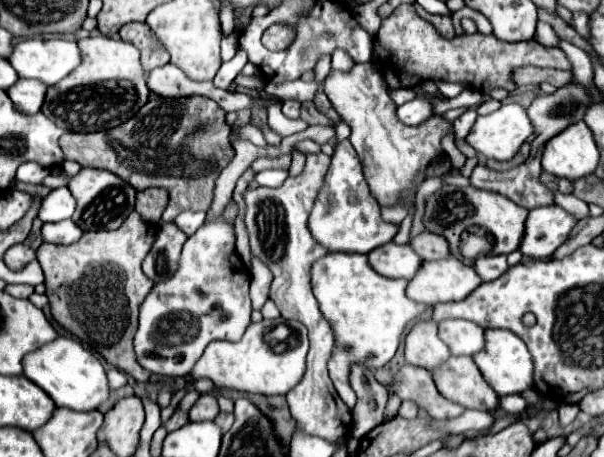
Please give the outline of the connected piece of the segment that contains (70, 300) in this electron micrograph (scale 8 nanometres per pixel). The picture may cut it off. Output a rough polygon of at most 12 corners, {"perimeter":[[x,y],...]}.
{"perimeter":[[153,224],[41,244],[57,324],[137,382]]}

